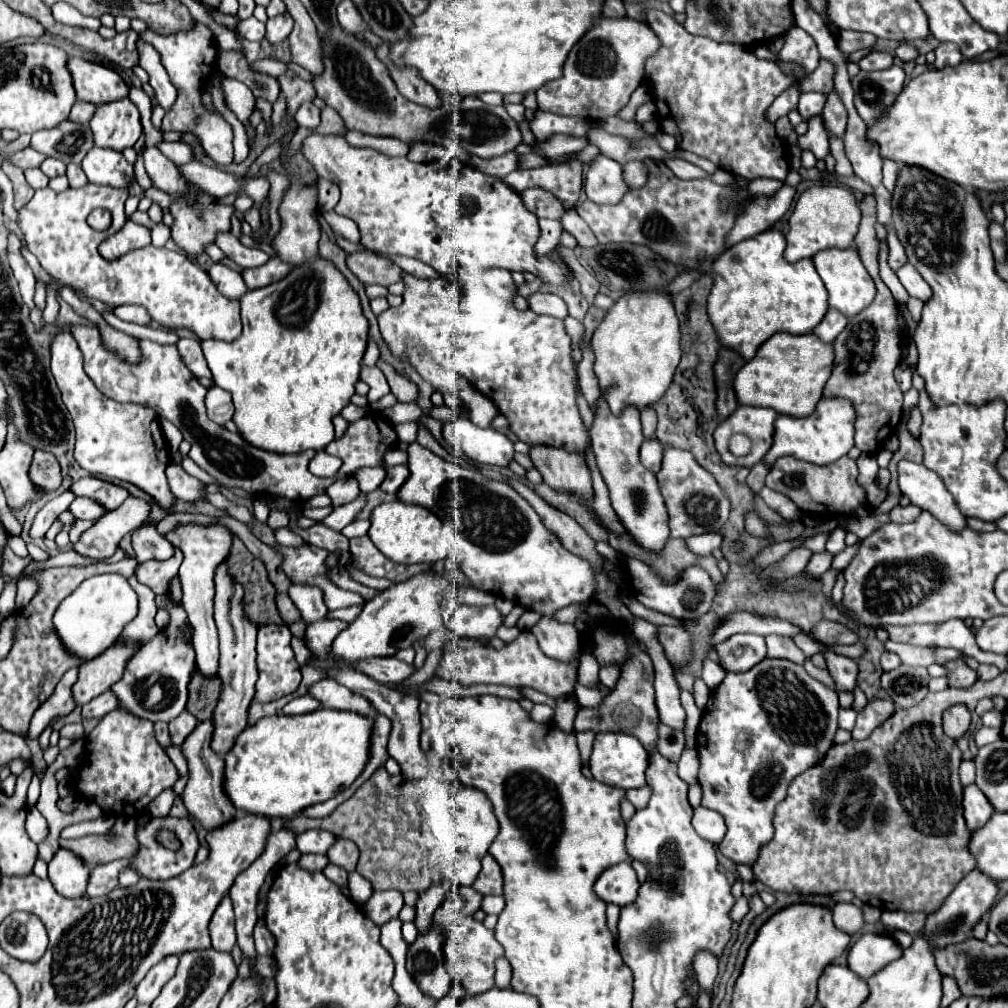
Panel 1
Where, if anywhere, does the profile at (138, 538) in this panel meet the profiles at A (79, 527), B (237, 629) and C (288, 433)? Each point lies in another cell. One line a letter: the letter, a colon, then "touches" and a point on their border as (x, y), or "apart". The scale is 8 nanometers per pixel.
A: apart
B: apart
C: apart

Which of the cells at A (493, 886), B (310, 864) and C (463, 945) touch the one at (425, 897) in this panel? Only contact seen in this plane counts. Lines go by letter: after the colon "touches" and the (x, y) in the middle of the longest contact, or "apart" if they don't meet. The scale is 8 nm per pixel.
A: apart
B: apart
C: touches (440, 904)

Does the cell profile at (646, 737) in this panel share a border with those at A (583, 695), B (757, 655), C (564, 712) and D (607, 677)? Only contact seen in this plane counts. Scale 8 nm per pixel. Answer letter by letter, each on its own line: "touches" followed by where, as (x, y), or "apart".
A: touches (599, 703)
B: apart
C: touches (573, 721)
D: touches (617, 680)

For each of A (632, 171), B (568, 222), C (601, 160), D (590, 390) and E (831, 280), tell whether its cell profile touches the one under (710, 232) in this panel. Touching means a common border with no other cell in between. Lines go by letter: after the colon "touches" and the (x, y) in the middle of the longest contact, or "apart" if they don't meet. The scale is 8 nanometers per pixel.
A: touches (647, 177)
B: touches (587, 225)
C: touches (608, 204)
D: apart
E: apart

